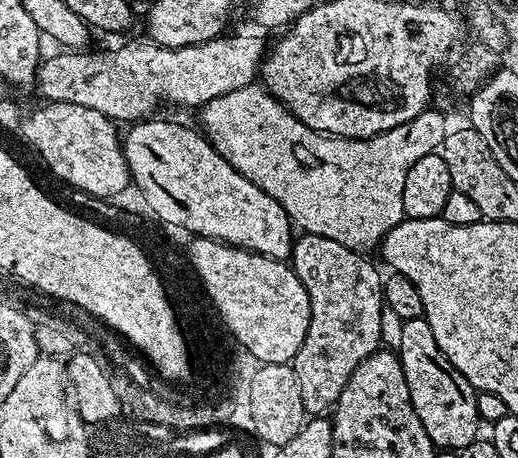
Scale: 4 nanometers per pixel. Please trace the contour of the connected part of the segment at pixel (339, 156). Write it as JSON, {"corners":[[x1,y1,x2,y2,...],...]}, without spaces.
{"corners":[[252,86,250,88,242,88,241,90,233,90,229,94,221,94,221,98,213,98,209,103,203,105,201,115,203,115,202,131,207,139,210,140,212,146,240,174,245,178,249,178,249,182,253,182,253,186,261,186,261,190,265,190,265,194,269,194,269,198,276,200,289,214,291,223,296,229,303,228,299,230,302,230,308,236,333,238,333,242,341,242,341,246,349,246,355,252,362,252,364,254,370,253,370,248,378,249,383,237,389,234,389,230,393,230,393,226,397,226,405,219,403,214,405,174,409,174,410,168,413,167,413,162,418,162,421,158,425,158,425,154,439,152,443,147,443,139,449,131,449,123,447,124,446,118,439,112,428,110,401,126,393,126,393,130,377,134,372,140,347,140,343,136,325,136,322,132,314,132,309,126,305,126,305,122,301,122,279,100,273,99,270,92,262,86]]}

